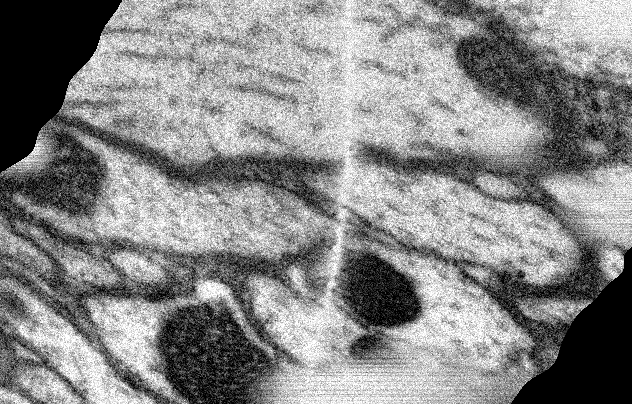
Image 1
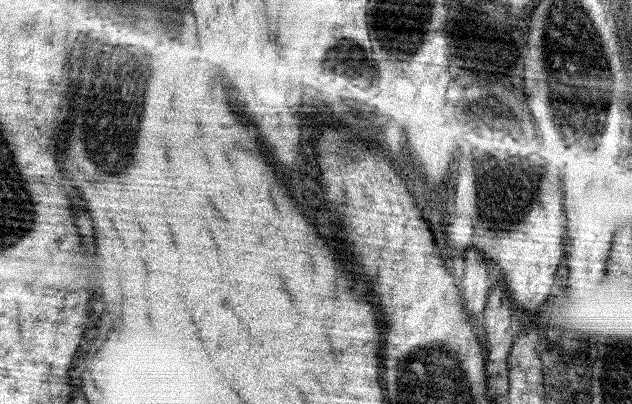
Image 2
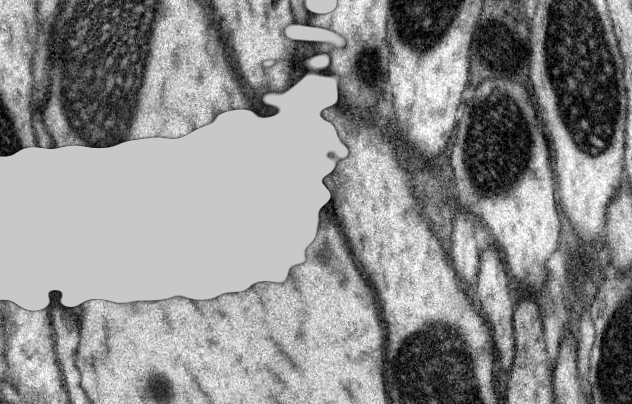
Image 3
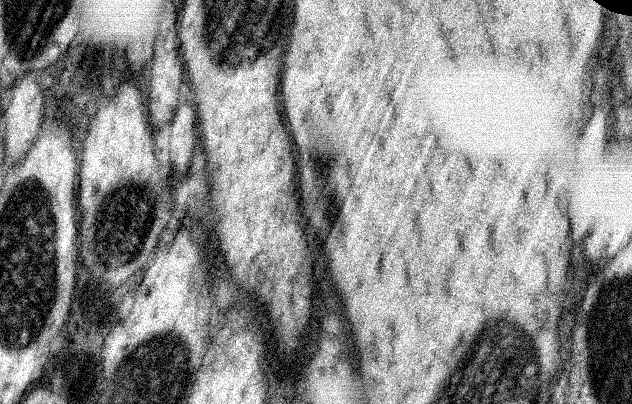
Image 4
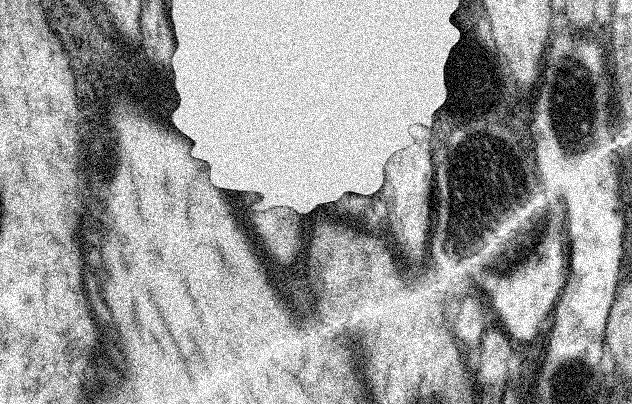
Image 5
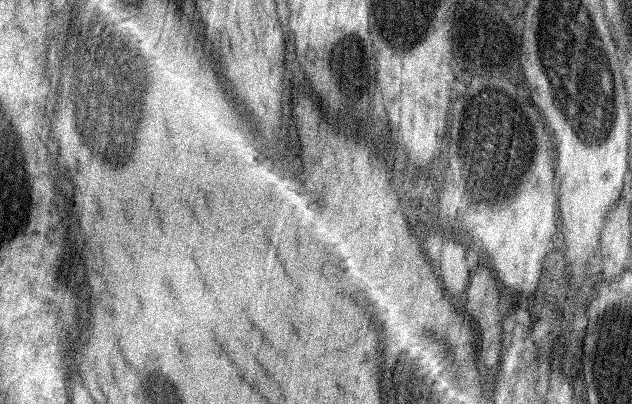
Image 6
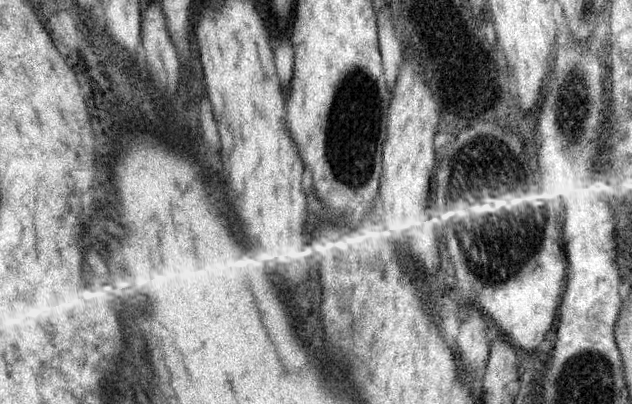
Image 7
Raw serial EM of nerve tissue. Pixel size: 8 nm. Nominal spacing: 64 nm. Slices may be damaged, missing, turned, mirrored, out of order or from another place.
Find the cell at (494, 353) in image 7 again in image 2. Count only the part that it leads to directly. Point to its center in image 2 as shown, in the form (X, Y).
(499, 340)

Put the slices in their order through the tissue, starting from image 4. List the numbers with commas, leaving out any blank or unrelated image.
4, 3, 6, 2, 1, 5, 7

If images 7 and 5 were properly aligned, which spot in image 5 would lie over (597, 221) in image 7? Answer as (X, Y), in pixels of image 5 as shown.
(601, 222)

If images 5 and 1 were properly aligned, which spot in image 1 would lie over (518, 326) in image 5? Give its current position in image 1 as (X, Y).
(94, 297)

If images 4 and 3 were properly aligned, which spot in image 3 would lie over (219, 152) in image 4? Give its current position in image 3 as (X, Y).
(423, 226)

